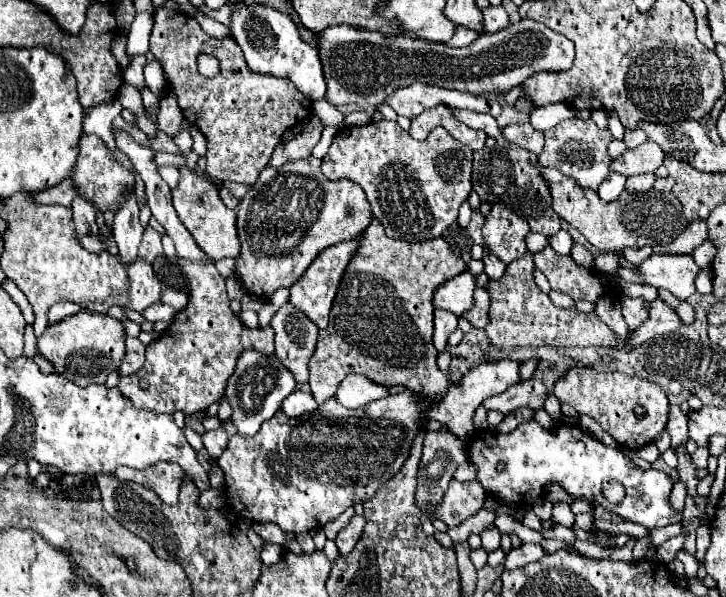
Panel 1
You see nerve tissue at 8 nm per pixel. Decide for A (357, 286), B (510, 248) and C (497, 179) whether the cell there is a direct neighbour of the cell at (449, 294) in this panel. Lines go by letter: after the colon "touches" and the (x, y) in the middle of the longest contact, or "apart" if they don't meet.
A: touches (440, 284)
B: apart
C: apart

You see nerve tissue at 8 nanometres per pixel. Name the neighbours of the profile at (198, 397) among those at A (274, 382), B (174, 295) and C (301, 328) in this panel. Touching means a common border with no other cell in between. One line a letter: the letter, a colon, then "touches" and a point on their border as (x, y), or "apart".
A: touches (237, 361)
B: touches (186, 304)
C: touches (274, 338)

